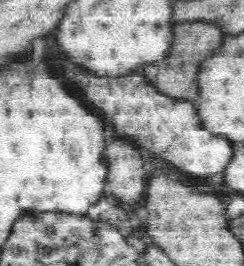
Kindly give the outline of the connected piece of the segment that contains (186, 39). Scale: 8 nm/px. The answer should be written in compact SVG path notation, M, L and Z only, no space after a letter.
M199 21L173 23L170 30L172 44L166 56L152 63L144 63L139 72L143 72L143 78L161 94L167 94L179 100L187 100L187 102L195 102L198 98L196 74L199 72L200 64L203 64L203 61L207 60L221 46L225 38L215 24Z

